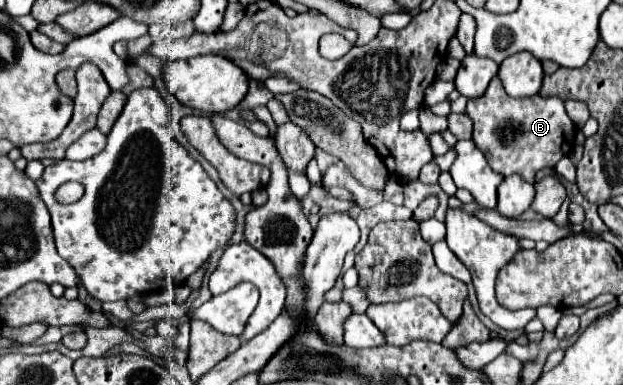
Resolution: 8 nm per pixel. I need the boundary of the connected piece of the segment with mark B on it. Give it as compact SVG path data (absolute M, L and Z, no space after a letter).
M498 77L490 81L482 97L468 101L466 115L474 123L472 141L484 153L490 167L504 177L518 173L528 183L534 183L536 171L544 167L554 167L564 155L570 153L574 145L576 127L570 121L562 99L544 99L540 95L514 99L504 91Z

